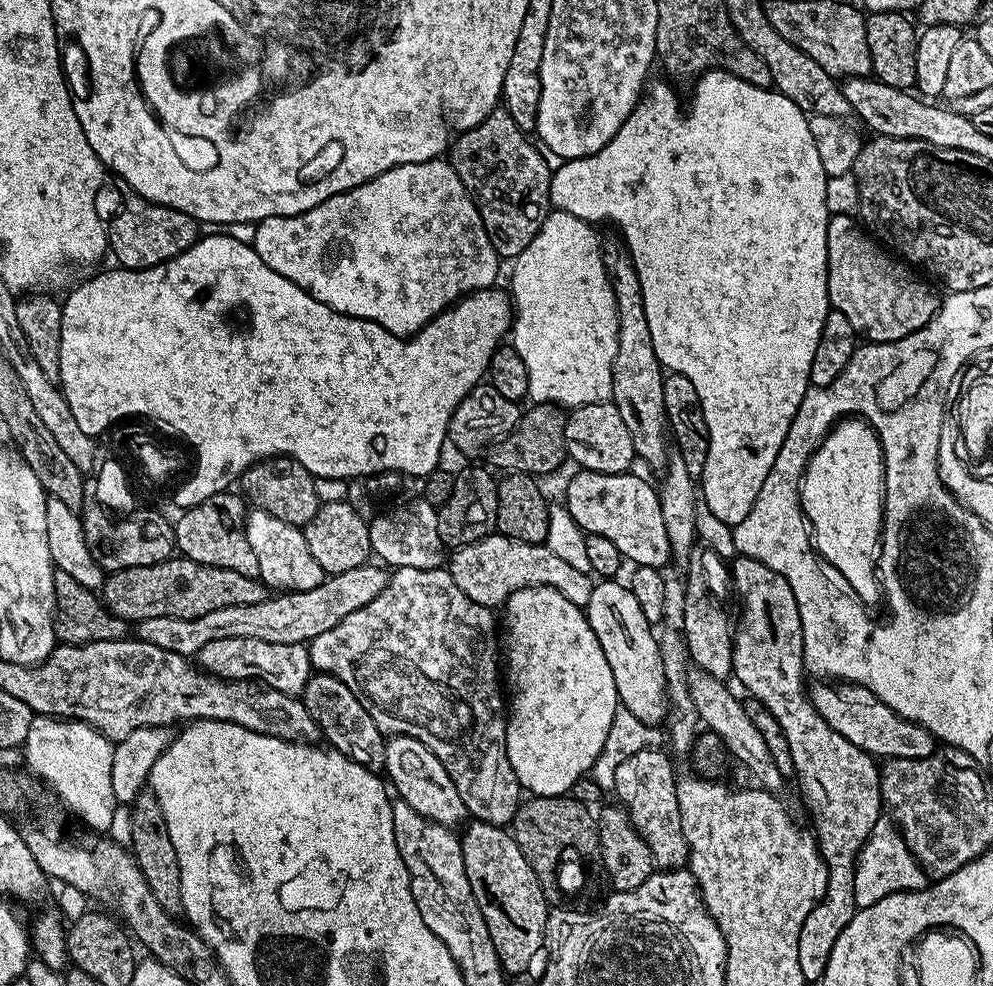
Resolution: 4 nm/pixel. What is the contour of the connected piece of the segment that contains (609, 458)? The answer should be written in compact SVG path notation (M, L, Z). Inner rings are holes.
M611 402L603 404L584 404L571 409L566 416L567 459L581 469L598 471L606 475L627 473L637 459L634 442L630 442L630 430L622 422L622 414Z

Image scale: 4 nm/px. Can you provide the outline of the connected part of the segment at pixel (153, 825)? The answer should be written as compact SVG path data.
M151 790L138 794L130 812L132 812L130 851L142 870L142 878L146 878L146 886L150 886L158 906L162 906L171 916L181 917L184 914L182 866L178 866L178 854L174 850L174 842L170 842L170 830L166 830L166 814L162 814L162 806L158 806L158 798Z

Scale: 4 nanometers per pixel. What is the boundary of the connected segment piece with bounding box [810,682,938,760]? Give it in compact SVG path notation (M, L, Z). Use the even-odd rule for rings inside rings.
M847 682L816 683L820 684L811 685L810 695L812 704L818 710L818 714L822 714L826 723L834 730L838 730L838 734L842 734L842 738L846 738L846 742L854 742L854 746L858 746L858 750L868 752L873 758L883 758L884 760L926 758L930 753L936 751L938 741L936 737L929 734L926 728L919 723L910 722L899 716L894 710L890 710L890 706L886 706L886 702L879 700L873 692L866 690L862 685Z

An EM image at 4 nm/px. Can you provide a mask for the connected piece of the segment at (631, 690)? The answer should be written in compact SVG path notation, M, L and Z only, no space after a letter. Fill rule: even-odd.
M604 578L593 587L586 615L590 622L590 630L594 630L594 638L598 638L598 646L602 646L602 654L606 654L606 662L610 662L610 670L614 670L614 686L618 690L620 704L630 710L636 718L653 726L665 723L670 712L668 699L668 683L662 666L660 642L653 624L648 621L646 614L642 614L642 606L638 606L638 598L630 590L620 585L616 578Z

